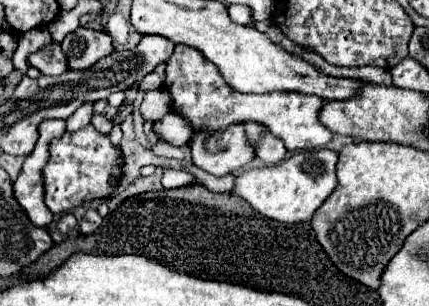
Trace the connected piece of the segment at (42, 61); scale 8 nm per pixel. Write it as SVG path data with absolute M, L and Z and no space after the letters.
M50 44L44 50L30 54L28 60L34 68L38 68L42 74L48 74L48 76L60 76L68 70L66 56L62 54L60 46L56 46L56 44Z

